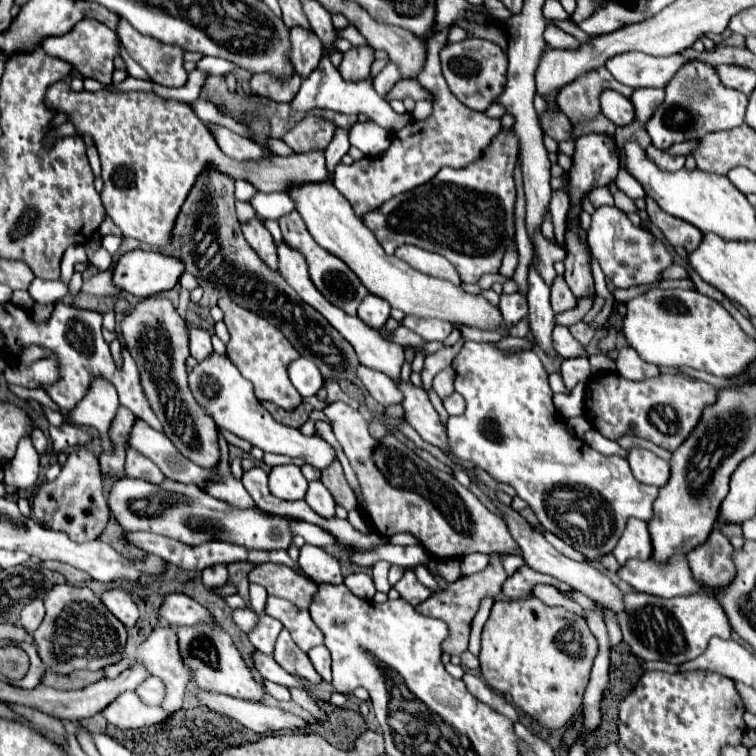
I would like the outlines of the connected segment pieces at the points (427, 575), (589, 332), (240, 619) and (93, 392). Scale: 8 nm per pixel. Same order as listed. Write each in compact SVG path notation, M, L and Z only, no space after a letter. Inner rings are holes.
M419 564L419 566L415 566L415 574L417 574L419 582L423 582L425 586L429 586L429 588L433 588L433 590L437 592L437 582L435 582L435 578L431 576L431 572L425 568L425 564Z
M577 322L573 326L569 326L569 332L573 334L573 338L579 342L579 344L589 344L589 340L595 336L595 330L587 324L587 322Z
M245 608L245 610L235 610L233 612L233 620L235 624L245 632L249 634L253 628L255 628L255 622L257 622L257 614L251 610L251 608Z
M97 378L83 400L79 402L77 410L69 414L69 418L79 426L93 426L101 434L101 446L103 450L111 448L107 430L111 426L111 420L115 418L115 412L119 408L119 398L115 392L115 386L103 378Z

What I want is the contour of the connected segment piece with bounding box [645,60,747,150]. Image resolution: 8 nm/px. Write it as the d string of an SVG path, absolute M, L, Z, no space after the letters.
M693 60L693 66L685 66L673 82L669 82L667 94L663 104L655 110L653 118L645 124L649 136L653 138L653 144L657 148L669 148L673 144L685 142L685 140L699 140L707 132L721 132L721 130L731 130L743 124L745 118L745 108L747 108L747 96L729 90L717 82L715 70L699 60Z

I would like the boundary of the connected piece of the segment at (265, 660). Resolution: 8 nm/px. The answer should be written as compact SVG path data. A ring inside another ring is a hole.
M257 652L253 660L255 660L255 670L257 670L265 680L273 680L273 682L279 682L279 684L283 684L283 686L295 686L295 688L307 690L305 684L297 682L295 676L287 674L285 670L281 670L281 666L279 666L271 656L265 656L265 654Z

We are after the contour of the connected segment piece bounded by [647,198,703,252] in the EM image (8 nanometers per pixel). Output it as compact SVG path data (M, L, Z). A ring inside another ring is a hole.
M647 198L647 214L649 214L649 220L663 232L665 240L675 248L679 246L679 248L685 248L687 252L691 252L697 248L697 244L703 238L701 230L697 230L693 224L689 224L681 218L675 218L675 216L663 212L655 202L651 202L651 198Z

